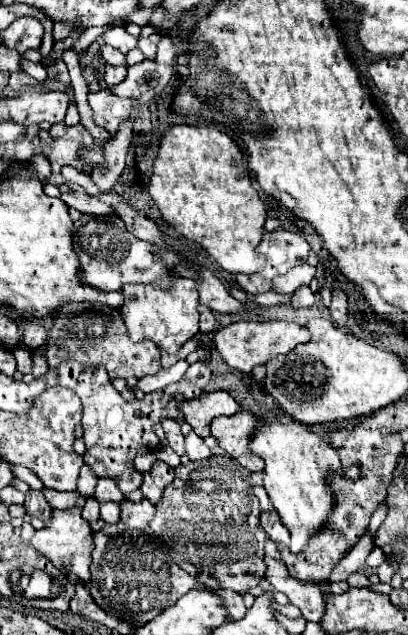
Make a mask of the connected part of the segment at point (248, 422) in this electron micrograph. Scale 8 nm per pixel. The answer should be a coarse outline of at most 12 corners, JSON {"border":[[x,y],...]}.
{"border":[[252,411],[212,421],[220,447],[248,471],[262,471],[250,451],[264,423]]}

